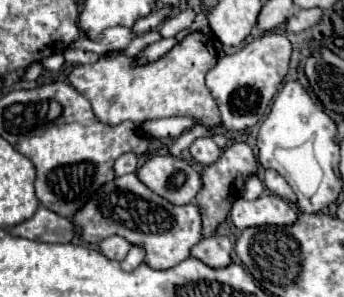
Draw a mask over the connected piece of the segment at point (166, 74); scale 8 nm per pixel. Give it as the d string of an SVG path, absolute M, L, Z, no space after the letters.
M188 34L156 64L132 68L130 58L118 54L112 58L100 58L94 64L76 66L68 80L82 96L90 100L92 110L102 124L116 126L124 120L142 124L154 118L188 116L200 126L216 128L220 126L220 112L204 84L206 72L212 70L216 62L218 54L212 38L204 34Z

